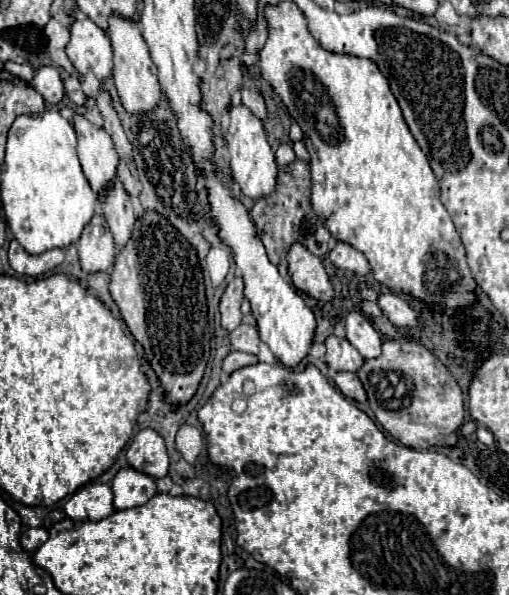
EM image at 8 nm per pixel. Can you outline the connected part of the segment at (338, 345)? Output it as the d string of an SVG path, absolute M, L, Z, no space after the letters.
M329 336L325 340L325 348L327 348L325 362L335 372L359 372L359 368L363 366L361 354L347 340Z

